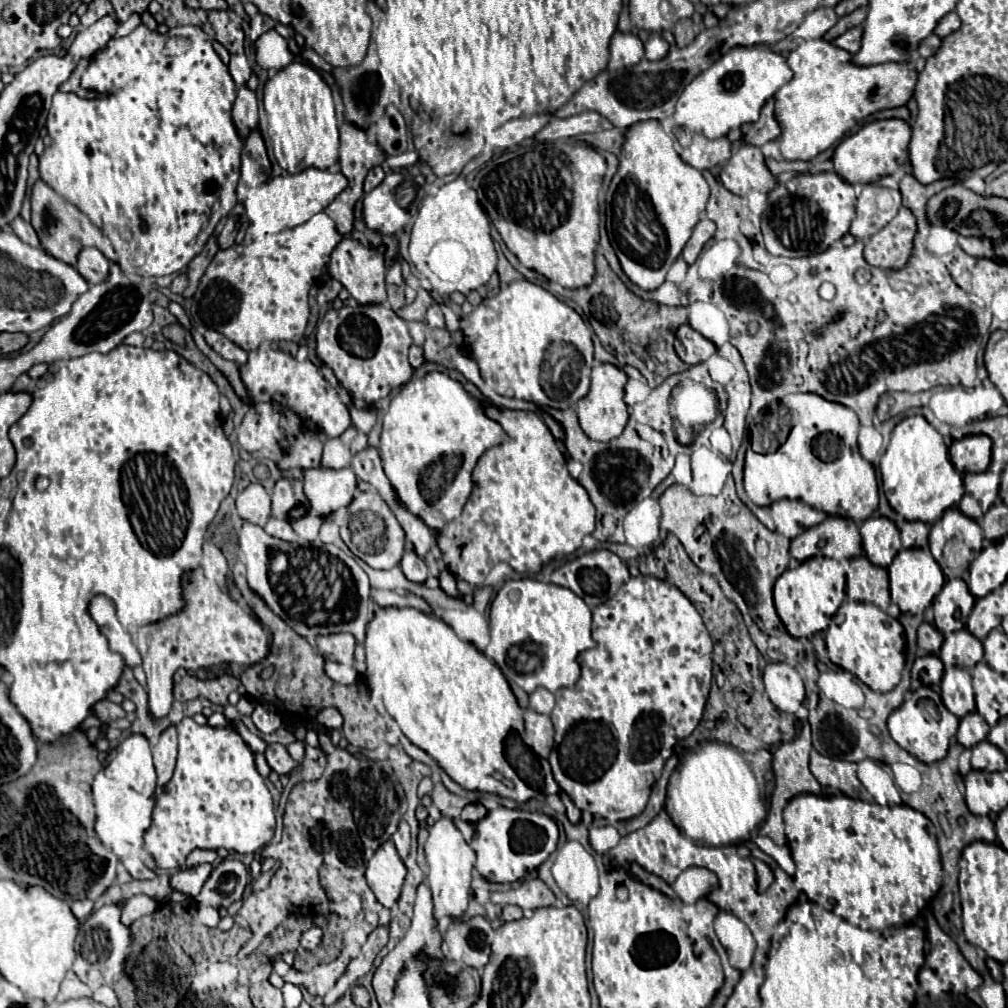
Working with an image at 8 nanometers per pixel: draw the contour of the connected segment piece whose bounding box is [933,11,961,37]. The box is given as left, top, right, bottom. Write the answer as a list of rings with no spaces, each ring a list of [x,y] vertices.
[[[949,11],[939,23],[937,23],[937,27],[935,27],[935,35],[939,35],[939,37],[947,37],[947,33],[953,33],[955,29],[959,29],[959,25],[961,25],[961,21],[959,21],[959,15],[955,13],[955,11]]]

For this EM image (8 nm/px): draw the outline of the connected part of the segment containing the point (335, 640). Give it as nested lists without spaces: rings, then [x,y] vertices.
[[[333,633],[333,635],[319,635],[315,641],[317,653],[325,659],[335,659],[337,663],[343,663],[347,667],[353,667],[353,649],[355,649],[355,637],[351,633]]]

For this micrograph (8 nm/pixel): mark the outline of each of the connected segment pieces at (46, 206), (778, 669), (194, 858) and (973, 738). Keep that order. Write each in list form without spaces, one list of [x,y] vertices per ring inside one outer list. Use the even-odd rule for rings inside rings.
[[[37,181],[33,185],[33,191],[31,191],[31,225],[35,227],[37,235],[39,235],[39,241],[41,241],[41,247],[47,251],[47,255],[67,263],[67,265],[75,265],[77,263],[77,255],[83,247],[95,247],[99,249],[111,263],[117,263],[117,255],[109,243],[109,239],[103,239],[97,231],[97,227],[93,225],[93,233],[89,235],[87,233],[87,239],[83,237],[83,223],[81,223],[83,215],[81,211],[67,203],[63,197],[57,199],[57,193],[43,181]],[[57,201],[59,201],[59,207],[57,207]],[[105,241],[105,243],[101,243]],[[83,245],[83,247],[81,247]]]
[[[769,663],[763,671],[763,683],[771,703],[781,711],[795,713],[805,701],[803,681],[789,663]]]
[[[195,849],[189,857],[187,857],[187,867],[195,867],[201,863],[213,863],[217,859],[215,851],[207,851],[207,849]]]
[[[967,713],[967,715],[961,717],[961,721],[959,721],[957,741],[959,741],[963,747],[971,749],[973,745],[981,743],[981,741],[987,737],[989,729],[991,729],[991,725],[989,725],[979,713]]]

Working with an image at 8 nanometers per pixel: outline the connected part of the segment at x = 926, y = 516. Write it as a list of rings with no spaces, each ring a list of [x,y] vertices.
[[[911,415],[899,421],[891,433],[891,441],[881,455],[881,489],[889,505],[907,521],[937,521],[945,509],[957,505],[965,493],[963,477],[949,459],[947,445],[937,429],[923,415]]]

